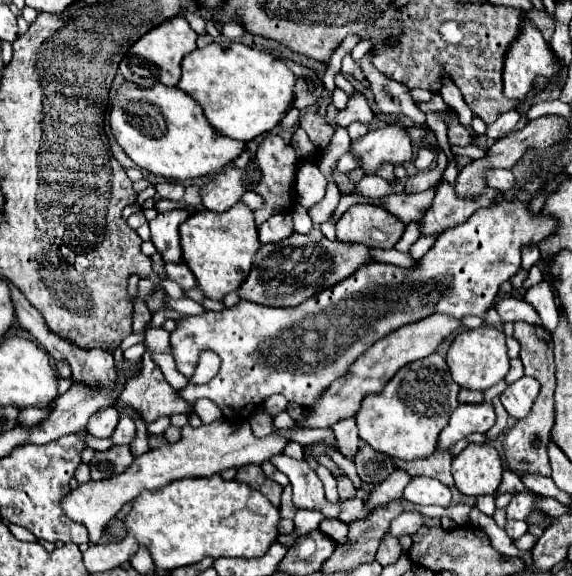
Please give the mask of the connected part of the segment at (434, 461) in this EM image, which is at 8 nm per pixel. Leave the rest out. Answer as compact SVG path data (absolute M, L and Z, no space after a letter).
M436 451L436 453L430 453L430 457L424 457L422 461L396 461L394 459L394 465L398 469L404 469L406 473L410 473L412 477L426 475L426 477L434 477L434 479L442 481L448 487L454 487L454 479L450 473L450 461L452 461L450 453Z

